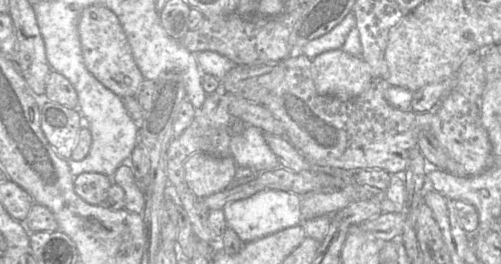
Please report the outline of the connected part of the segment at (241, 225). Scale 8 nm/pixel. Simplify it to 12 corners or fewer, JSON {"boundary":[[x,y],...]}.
{"boundary":[[262,190],[227,203],[227,226],[249,243],[301,224],[301,196]]}

